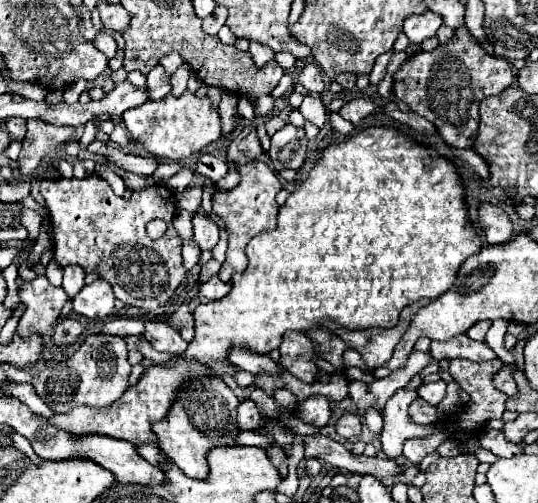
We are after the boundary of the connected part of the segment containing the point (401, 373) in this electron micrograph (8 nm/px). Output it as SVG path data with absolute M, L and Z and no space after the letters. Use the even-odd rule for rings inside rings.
M413 352L407 360L407 364L401 370L395 370L391 376L383 380L373 380L371 384L365 384L361 380L351 382L349 386L349 396L353 400L355 412L359 416L365 416L367 408L375 408L377 412L383 410L385 402L399 390L403 388L415 374L419 374L421 368L425 368L431 362L429 352Z

